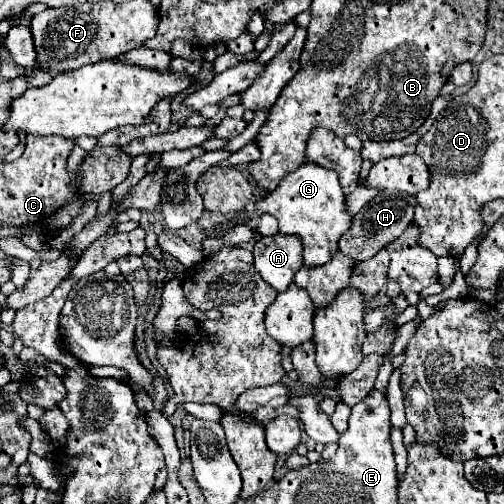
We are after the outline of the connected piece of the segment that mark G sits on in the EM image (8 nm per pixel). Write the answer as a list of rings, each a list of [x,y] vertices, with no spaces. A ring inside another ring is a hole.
[[[305,162],[293,174],[287,174],[271,194],[255,202],[255,210],[275,216],[279,220],[281,234],[293,234],[303,242],[305,266],[329,262],[331,254],[339,250],[339,238],[351,226],[351,216],[345,212],[345,194],[337,172],[317,166],[315,162]]]

